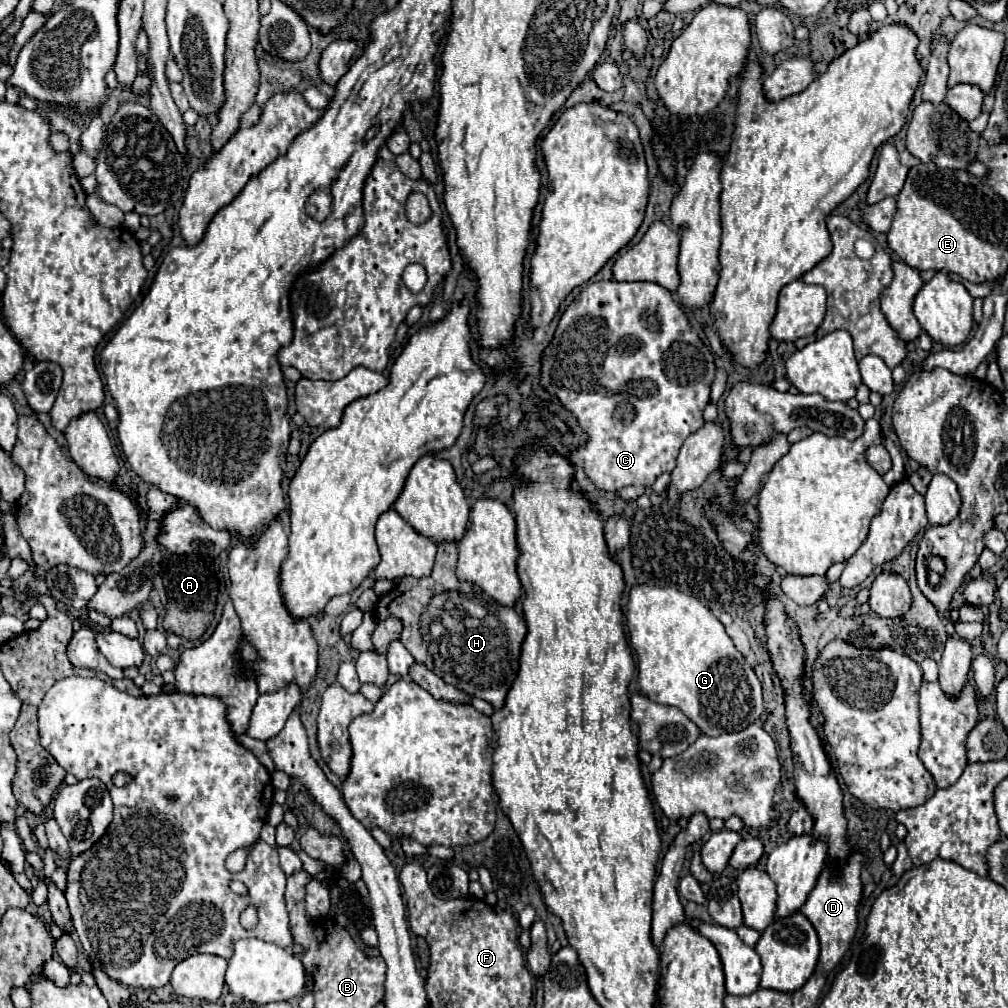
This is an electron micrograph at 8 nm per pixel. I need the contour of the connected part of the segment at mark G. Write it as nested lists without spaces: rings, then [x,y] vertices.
[[[637,584],[629,592],[627,602],[627,630],[631,646],[637,654],[637,684],[643,694],[653,702],[679,708],[699,730],[707,736],[719,736],[727,732],[741,732],[763,714],[761,684],[755,672],[745,662],[743,654],[735,648],[727,636],[723,624],[705,608],[697,598],[679,592],[673,586],[647,586]]]

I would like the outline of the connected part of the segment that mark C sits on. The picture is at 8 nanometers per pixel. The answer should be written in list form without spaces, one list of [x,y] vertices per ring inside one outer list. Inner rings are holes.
[[[599,280],[599,282],[589,282],[581,288],[579,296],[569,304],[569,308],[561,314],[561,320],[557,324],[555,336],[551,340],[551,344],[543,350],[541,354],[541,374],[539,374],[539,386],[543,390],[547,390],[549,394],[553,394],[555,398],[559,398],[559,402],[571,412],[571,416],[577,420],[579,428],[583,430],[583,434],[587,434],[587,442],[577,446],[575,450],[571,450],[567,454],[567,458],[581,466],[585,470],[585,474],[593,480],[593,484],[599,490],[605,492],[619,492],[625,486],[645,486],[649,488],[661,474],[671,472],[675,468],[679,450],[685,442],[687,436],[691,436],[693,432],[697,432],[705,422],[703,422],[703,410],[709,404],[709,392],[711,392],[711,384],[715,378],[715,362],[713,362],[713,354],[711,350],[703,344],[703,340],[699,338],[699,334],[691,328],[687,314],[683,312],[683,308],[677,304],[675,296],[655,284],[655,282],[617,282],[617,280]],[[665,352],[667,356],[671,356],[671,360],[667,362],[667,374],[665,374]]]

